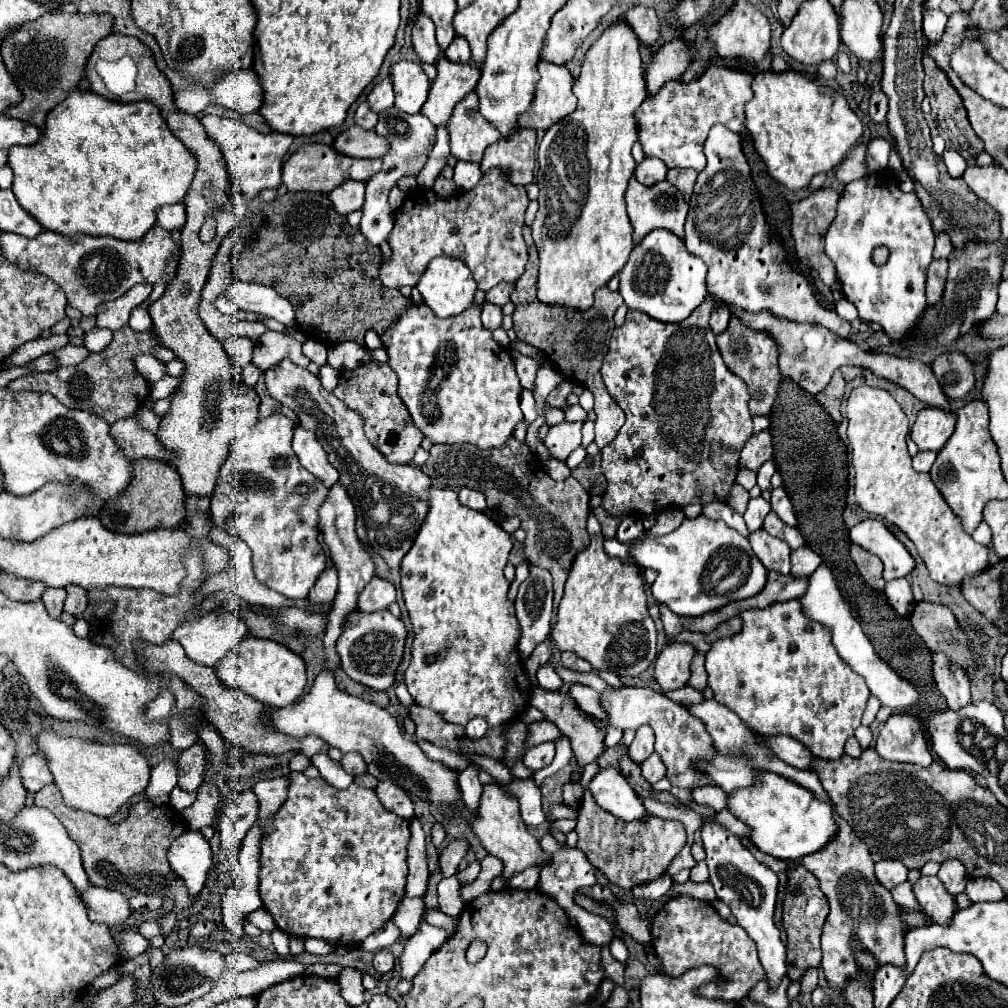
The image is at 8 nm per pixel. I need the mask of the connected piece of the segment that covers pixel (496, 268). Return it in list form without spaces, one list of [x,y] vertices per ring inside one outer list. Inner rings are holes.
[[[489,169],[477,187],[447,199],[439,199],[431,189],[407,193],[401,209],[395,211],[397,225],[389,239],[391,261],[381,265],[381,283],[393,289],[417,285],[429,261],[439,255],[461,259],[485,293],[503,281],[517,281],[529,259],[521,235],[527,203],[525,187],[513,185],[503,169]]]

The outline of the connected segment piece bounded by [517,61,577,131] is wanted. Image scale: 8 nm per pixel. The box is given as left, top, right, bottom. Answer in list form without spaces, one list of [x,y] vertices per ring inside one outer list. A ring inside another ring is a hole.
[[[549,61],[537,63],[539,81],[533,97],[533,105],[527,113],[521,113],[519,127],[531,129],[549,129],[559,119],[573,113],[577,107],[577,99],[571,93],[573,77],[567,67],[553,65]]]

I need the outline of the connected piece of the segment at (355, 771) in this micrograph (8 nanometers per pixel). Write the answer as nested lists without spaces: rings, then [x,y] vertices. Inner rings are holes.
[[[347,753],[347,755],[343,755],[341,765],[343,765],[343,769],[345,769],[349,775],[353,775],[353,777],[363,775],[363,773],[367,771],[367,769],[365,769],[365,761],[361,761],[361,755],[359,755],[359,753]]]

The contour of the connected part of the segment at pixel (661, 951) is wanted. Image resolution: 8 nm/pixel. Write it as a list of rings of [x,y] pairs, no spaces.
[[[673,897],[653,919],[651,925],[653,949],[663,961],[663,973],[669,977],[677,977],[693,967],[713,965],[727,983],[723,987],[711,987],[711,991],[701,991],[703,997],[711,999],[743,999],[749,991],[765,979],[765,971],[761,969],[757,947],[753,939],[745,933],[743,927],[731,925],[719,917],[709,901],[699,901],[691,897]]]

